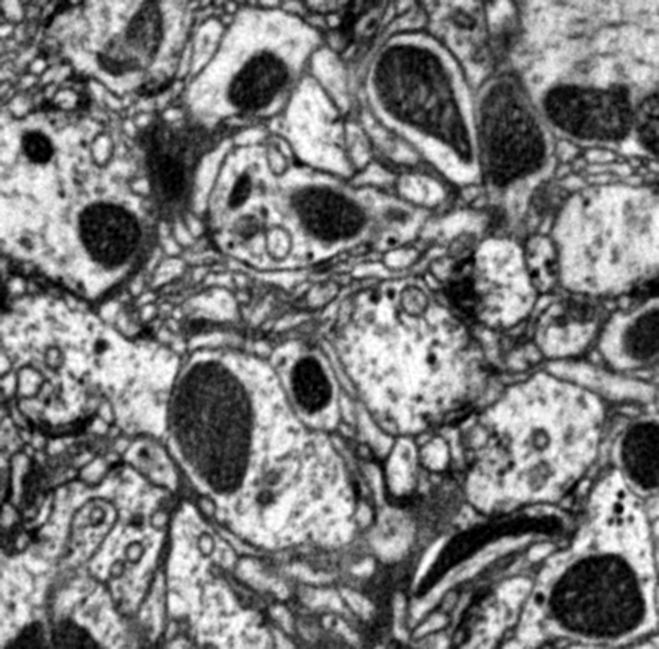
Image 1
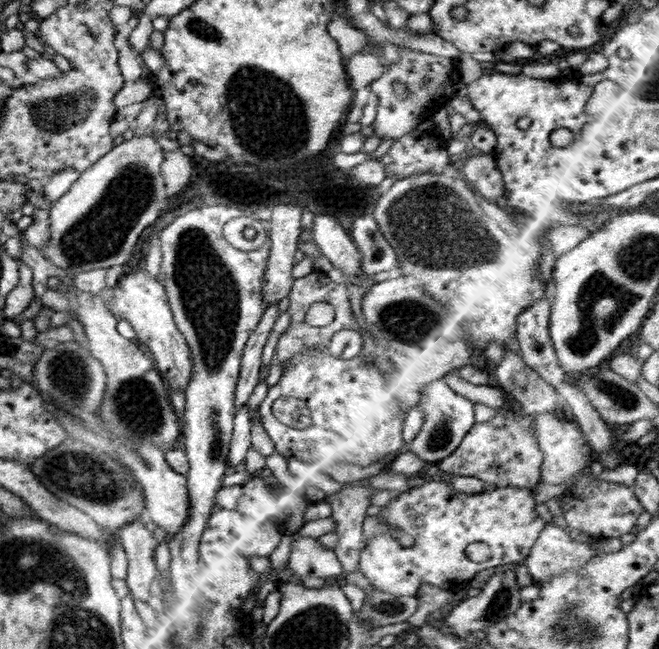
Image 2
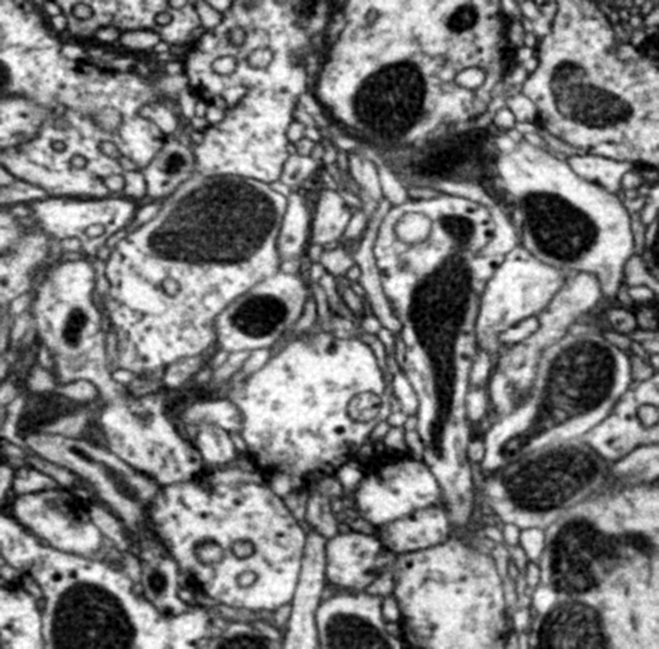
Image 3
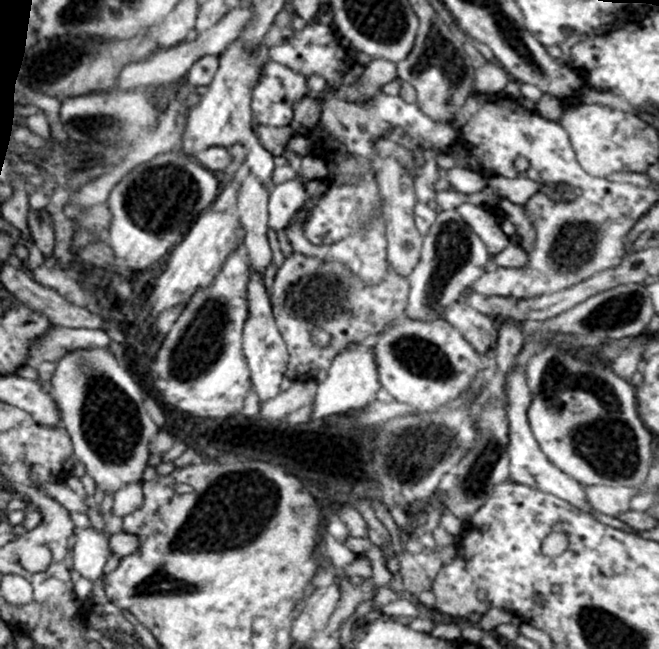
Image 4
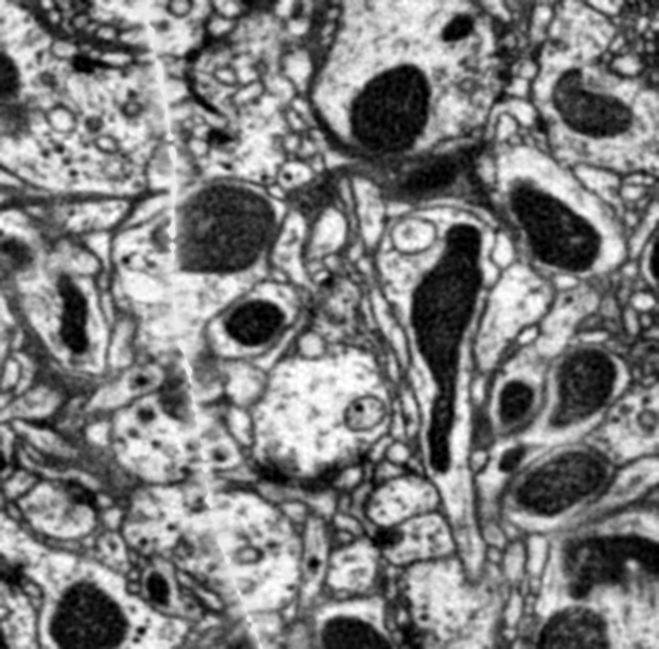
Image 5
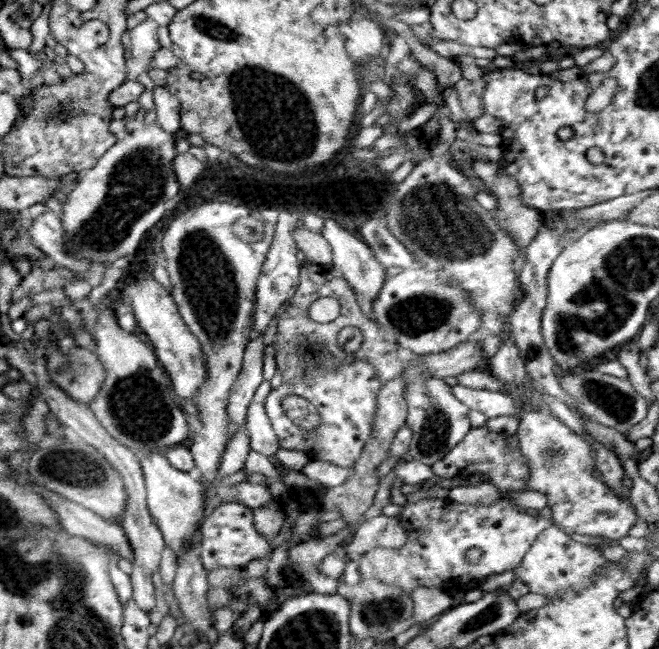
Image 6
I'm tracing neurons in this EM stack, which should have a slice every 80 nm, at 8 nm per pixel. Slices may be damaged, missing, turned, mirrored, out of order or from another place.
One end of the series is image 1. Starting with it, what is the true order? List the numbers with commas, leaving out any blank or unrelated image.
1, 3, 5, 2, 6, 4

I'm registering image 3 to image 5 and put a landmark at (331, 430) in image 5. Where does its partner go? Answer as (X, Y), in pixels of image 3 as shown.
(330, 424)

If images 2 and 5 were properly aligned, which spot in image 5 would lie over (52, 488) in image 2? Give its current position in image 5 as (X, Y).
(603, 489)

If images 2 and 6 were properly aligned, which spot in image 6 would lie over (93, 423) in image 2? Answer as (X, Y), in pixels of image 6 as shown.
(97, 418)

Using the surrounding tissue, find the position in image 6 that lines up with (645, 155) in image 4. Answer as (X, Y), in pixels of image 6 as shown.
(601, 560)

